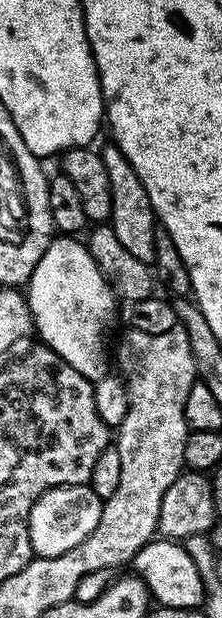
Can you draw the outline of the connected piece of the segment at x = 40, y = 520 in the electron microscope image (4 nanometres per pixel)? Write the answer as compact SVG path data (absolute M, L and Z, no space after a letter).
M88 484L55 486L53 490L47 490L34 504L28 517L33 555L38 558L62 556L62 552L70 552L70 548L82 544L82 540L98 528L98 516L102 516L103 507L103 501Z

